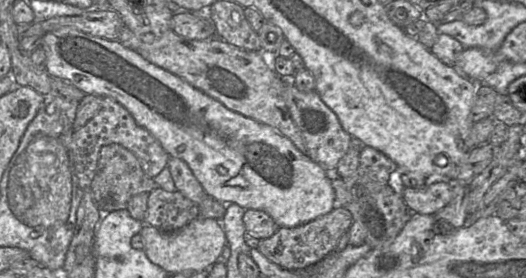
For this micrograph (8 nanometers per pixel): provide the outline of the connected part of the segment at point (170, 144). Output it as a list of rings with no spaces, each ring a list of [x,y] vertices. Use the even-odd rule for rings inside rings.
[[[62,27],[44,34],[41,37],[41,47],[46,53],[46,71],[52,77],[58,77],[64,81],[71,82],[85,94],[111,97],[123,105],[132,114],[135,121],[147,129],[160,142],[170,157],[179,158],[186,162],[196,179],[202,185],[206,194],[215,200],[225,205],[234,203],[246,210],[261,210],[267,213],[279,228],[300,226],[331,212],[335,208],[335,192],[331,184],[332,174],[329,174],[319,164],[311,160],[306,154],[300,152],[287,137],[266,124],[257,122],[251,118],[245,117],[242,114],[228,109],[222,103],[208,96],[201,90],[193,87],[182,78],[147,61],[138,52],[124,45],[119,40],[108,40],[106,38],[101,38],[82,32],[72,27]]]

